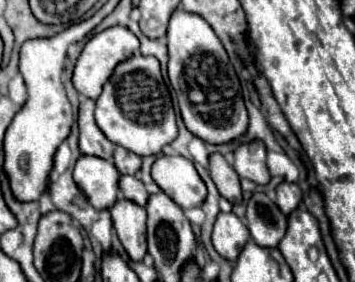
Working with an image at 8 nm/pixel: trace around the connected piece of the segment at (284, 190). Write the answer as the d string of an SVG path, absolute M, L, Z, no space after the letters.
M280 183L276 189L276 203L284 215L290 215L302 199L302 191L296 183Z

